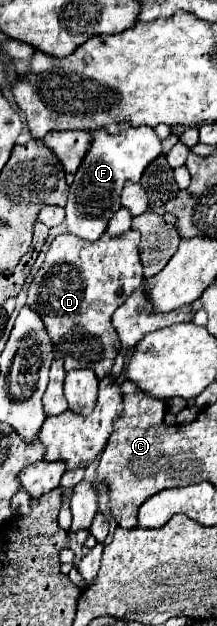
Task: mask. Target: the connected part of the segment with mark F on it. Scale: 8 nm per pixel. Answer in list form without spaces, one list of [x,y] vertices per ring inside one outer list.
[[[120,124],[122,132],[112,136],[108,132],[92,132],[94,146],[86,154],[82,166],[74,174],[74,184],[70,186],[66,204],[66,228],[70,234],[82,240],[98,240],[110,222],[110,218],[120,210],[120,192],[126,180],[138,182],[146,166],[162,154],[162,140],[150,126],[128,126]]]

